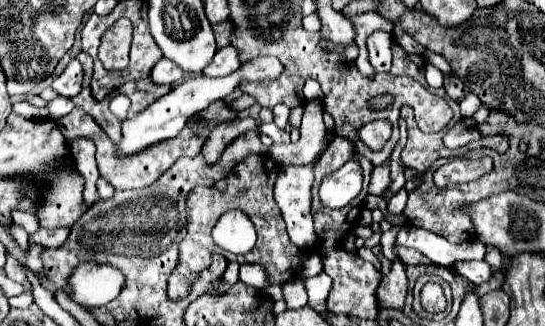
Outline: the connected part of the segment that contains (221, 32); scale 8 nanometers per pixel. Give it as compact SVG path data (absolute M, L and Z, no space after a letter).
M229 20L221 22L221 24L215 24L213 26L213 32L215 32L215 40L217 40L217 48L223 48L231 42L231 32L233 32L233 24Z

